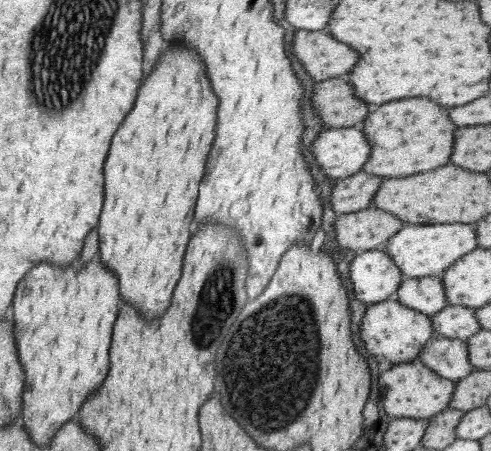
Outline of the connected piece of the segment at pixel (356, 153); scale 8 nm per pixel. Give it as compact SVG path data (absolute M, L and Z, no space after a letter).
M359 125L344 128L329 127L310 146L310 154L326 176L339 179L361 172L372 147Z

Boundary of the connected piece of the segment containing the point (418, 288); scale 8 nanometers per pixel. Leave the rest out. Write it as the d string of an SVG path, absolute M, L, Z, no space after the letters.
M440 276L404 278L393 298L404 306L429 316L449 305Z

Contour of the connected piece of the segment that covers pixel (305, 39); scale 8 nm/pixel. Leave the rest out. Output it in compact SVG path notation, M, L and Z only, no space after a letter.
M328 30L295 31L292 36L292 56L316 83L346 77L346 72L350 72L358 62L354 49L336 40Z

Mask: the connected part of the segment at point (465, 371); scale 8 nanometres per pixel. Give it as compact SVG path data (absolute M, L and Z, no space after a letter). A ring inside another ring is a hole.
M434 333L419 352L422 363L436 375L458 381L474 372L470 365L467 343Z

